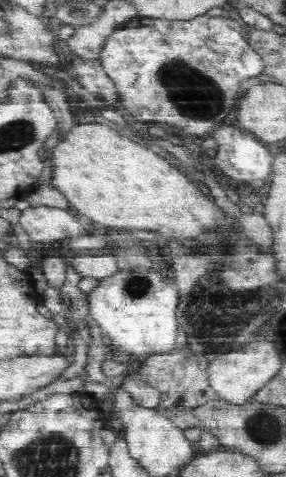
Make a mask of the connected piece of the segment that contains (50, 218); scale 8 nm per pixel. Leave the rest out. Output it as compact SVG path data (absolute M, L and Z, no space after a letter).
M45 201L20 211L18 222L32 241L44 244L54 244L96 230L71 212L53 207Z

